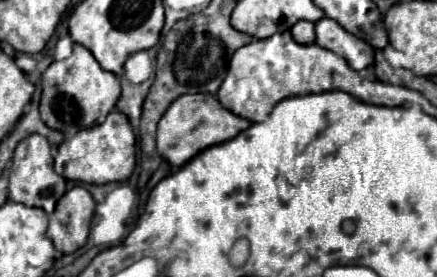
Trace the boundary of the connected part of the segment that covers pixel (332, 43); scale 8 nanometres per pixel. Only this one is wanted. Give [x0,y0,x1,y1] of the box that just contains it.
[316,17,374,71]

